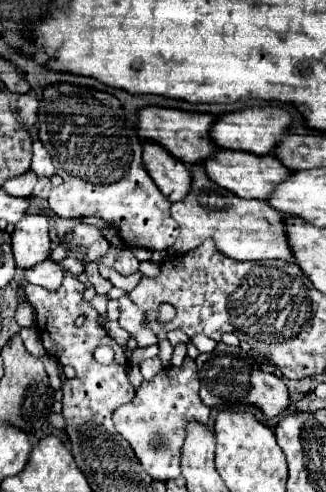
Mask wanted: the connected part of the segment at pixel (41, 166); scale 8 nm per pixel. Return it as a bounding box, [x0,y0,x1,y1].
[31,141,55,177]

